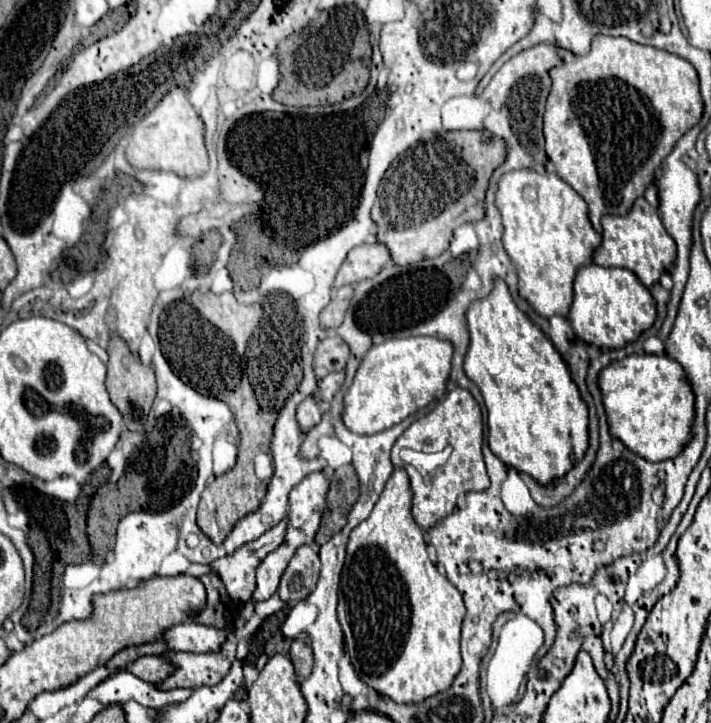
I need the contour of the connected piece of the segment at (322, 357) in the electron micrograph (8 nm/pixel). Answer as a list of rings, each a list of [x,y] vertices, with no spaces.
[[[330,335],[326,337],[314,355],[314,365],[318,373],[332,373],[332,371],[340,371],[346,367],[350,357],[350,347],[346,347],[346,341],[340,339],[338,335]]]

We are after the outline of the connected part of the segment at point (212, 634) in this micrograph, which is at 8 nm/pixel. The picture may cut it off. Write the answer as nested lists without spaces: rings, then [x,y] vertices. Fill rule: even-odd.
[[[194,621],[174,625],[166,631],[164,641],[174,651],[190,653],[214,653],[222,649],[234,627],[206,627]]]

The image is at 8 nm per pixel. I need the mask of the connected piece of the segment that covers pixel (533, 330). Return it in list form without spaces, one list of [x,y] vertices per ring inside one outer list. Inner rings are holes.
[[[496,281],[494,291],[470,305],[466,313],[470,347],[464,359],[464,371],[470,381],[482,391],[488,409],[488,445],[502,459],[506,467],[514,467],[520,473],[534,475],[538,483],[550,483],[558,475],[566,475],[588,447],[588,405],[582,399],[568,365],[562,361],[558,349],[542,331],[528,321],[528,317],[516,307],[504,281]]]

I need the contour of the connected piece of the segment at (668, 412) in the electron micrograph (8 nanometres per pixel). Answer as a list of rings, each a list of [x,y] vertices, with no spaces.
[[[628,355],[620,361],[614,361],[600,373],[600,389],[610,433],[636,455],[650,461],[674,459],[674,455],[678,455],[678,451],[690,443],[690,431],[694,425],[694,391],[690,391],[686,373],[682,367],[678,367],[678,363],[674,363],[674,359],[666,355]]]

